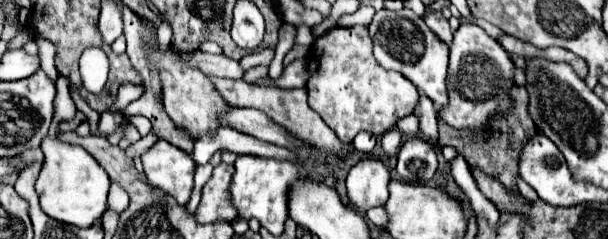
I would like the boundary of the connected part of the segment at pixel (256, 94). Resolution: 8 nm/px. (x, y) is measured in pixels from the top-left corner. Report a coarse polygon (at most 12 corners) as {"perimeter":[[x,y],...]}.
{"perimeter":[[212,78],[230,106],[256,108],[296,138],[346,152],[306,90]]}

